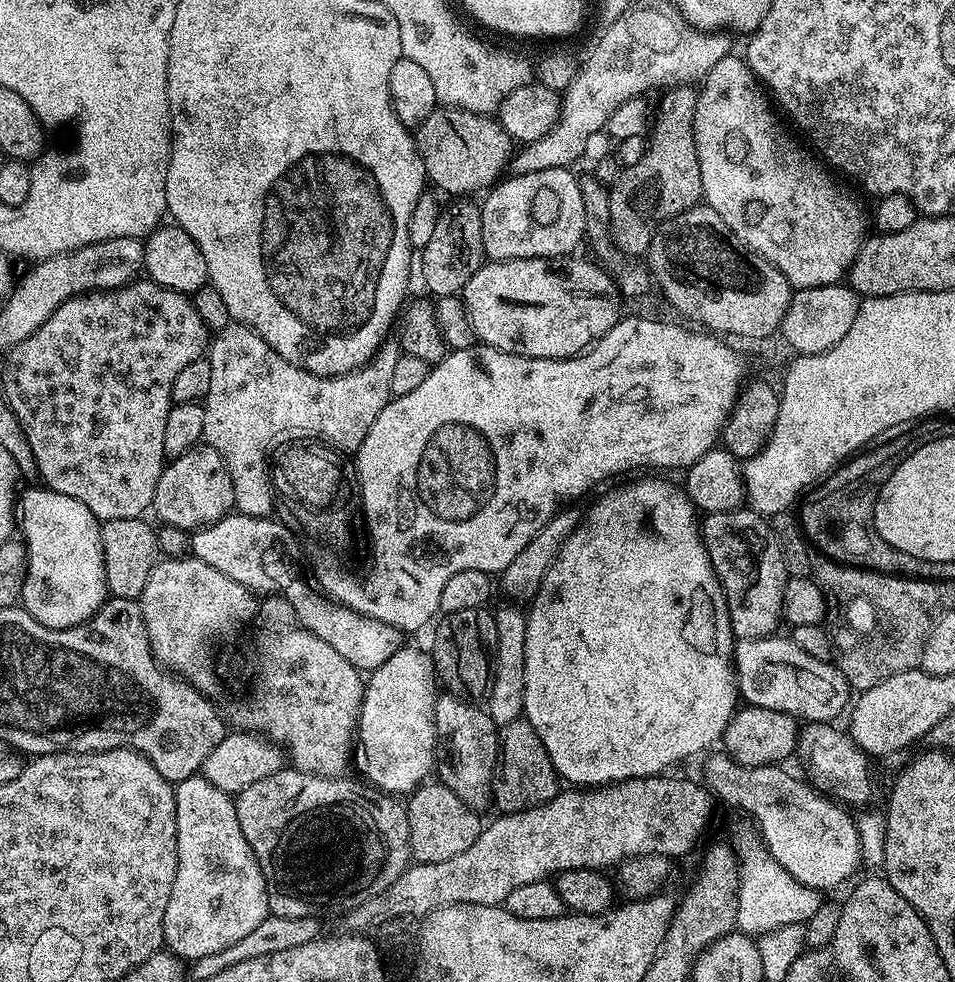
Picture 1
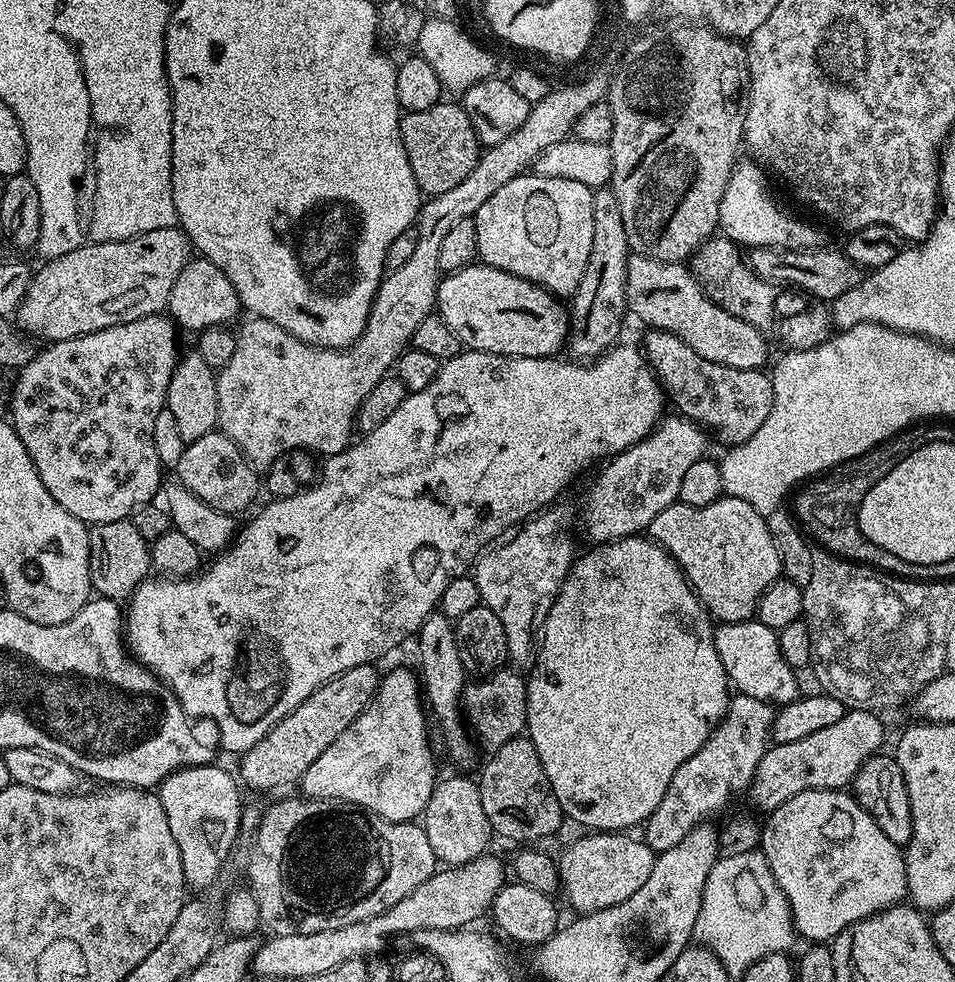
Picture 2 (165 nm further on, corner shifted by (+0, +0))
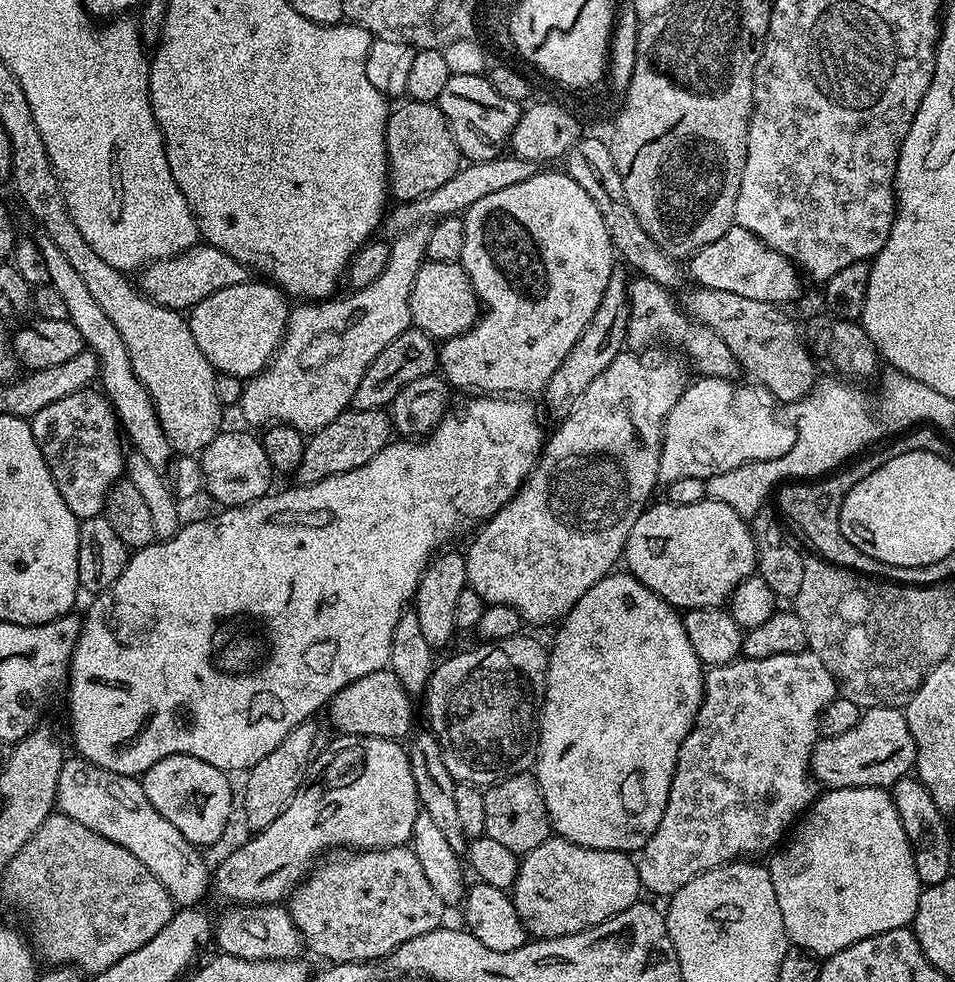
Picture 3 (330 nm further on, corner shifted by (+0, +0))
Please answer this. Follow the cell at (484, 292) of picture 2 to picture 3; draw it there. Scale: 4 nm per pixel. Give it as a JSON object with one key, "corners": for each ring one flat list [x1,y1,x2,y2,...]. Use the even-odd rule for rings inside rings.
{"corners":[[428,260,414,278,414,290,410,290,408,301,413,325,440,342,449,340,452,336,461,336,473,328,482,315,481,302,461,263]]}

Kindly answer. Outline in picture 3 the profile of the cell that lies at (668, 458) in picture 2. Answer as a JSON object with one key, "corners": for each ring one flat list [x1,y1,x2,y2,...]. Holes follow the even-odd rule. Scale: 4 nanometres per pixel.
{"corners":[[700,376,685,387,664,423,664,440,660,444,660,480,665,485,674,483,678,478,698,478,707,482,711,476,726,474,726,470,734,470,743,464,782,458,796,445,795,427,789,421,787,424,780,420,776,413,776,397,755,382,740,383]]}

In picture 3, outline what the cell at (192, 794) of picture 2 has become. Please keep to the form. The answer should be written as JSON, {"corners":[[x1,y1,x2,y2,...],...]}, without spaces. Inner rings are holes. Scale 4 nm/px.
{"corners":[[170,754,154,762,154,766,150,766,142,777,150,806,154,806,154,810,158,810,166,822,174,822,178,832,199,848,216,843,230,820,232,788,229,780,229,775,220,768,210,766,192,755,182,754]]}

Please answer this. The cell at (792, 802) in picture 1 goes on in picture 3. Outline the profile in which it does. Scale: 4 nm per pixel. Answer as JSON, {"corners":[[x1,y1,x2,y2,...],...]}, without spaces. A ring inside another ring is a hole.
{"corners":[[829,788,821,791,812,801,812,807,791,829,782,846,771,853,770,859,772,861,767,861,766,867,770,874,770,882,774,882,774,895,778,898,778,910,782,910,782,926,786,930,788,939,795,947,803,948,817,958,831,958,834,954,838,954,838,950,846,950,846,946,854,946,854,942,862,938,870,938,886,930,907,928,916,916,922,885,918,878,918,870,914,866,912,843,906,838,906,830,902,830,902,818,898,816,891,791,883,788]]}

